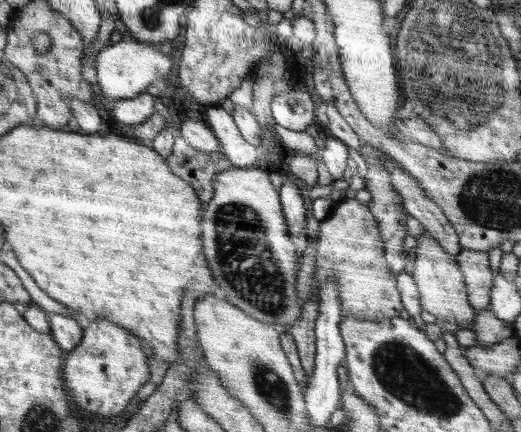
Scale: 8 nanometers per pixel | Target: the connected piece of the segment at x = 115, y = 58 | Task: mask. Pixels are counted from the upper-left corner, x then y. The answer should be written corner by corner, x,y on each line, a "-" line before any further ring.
125,38
109,45
96,56
96,95
105,102
119,102
136,98
145,92
149,85
159,80
165,81
172,68
171,57
164,54
157,44

